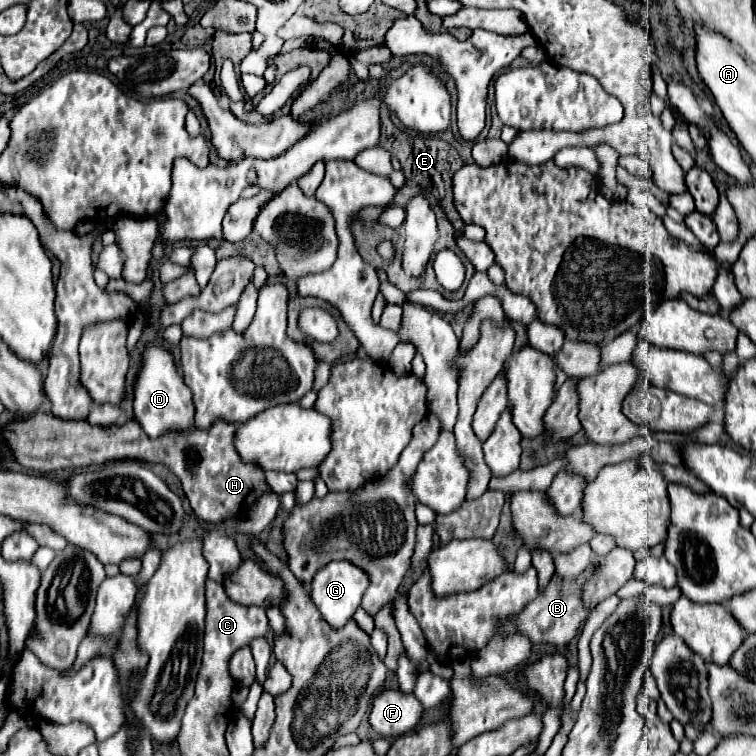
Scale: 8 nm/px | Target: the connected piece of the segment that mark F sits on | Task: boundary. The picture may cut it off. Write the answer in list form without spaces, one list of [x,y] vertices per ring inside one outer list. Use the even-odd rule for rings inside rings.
[[[384,689],[372,701],[370,725],[382,737],[400,737],[412,731],[422,719],[424,707],[416,697]]]

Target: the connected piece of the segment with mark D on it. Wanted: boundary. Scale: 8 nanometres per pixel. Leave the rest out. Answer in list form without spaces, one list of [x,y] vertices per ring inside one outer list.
[[[148,343],[142,353],[142,365],[134,379],[134,417],[148,437],[158,437],[162,431],[194,427],[192,393],[176,371],[172,353],[156,343]]]

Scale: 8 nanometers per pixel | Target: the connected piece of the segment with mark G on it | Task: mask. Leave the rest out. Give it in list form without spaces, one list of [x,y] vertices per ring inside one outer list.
[[[332,561],[328,565],[324,565],[312,579],[312,599],[316,603],[316,607],[320,609],[322,617],[332,625],[332,627],[342,627],[344,623],[348,623],[352,619],[352,615],[356,613],[356,609],[362,603],[362,597],[366,593],[366,589],[370,587],[370,577],[366,571],[362,571],[360,567],[356,567],[350,561]]]

